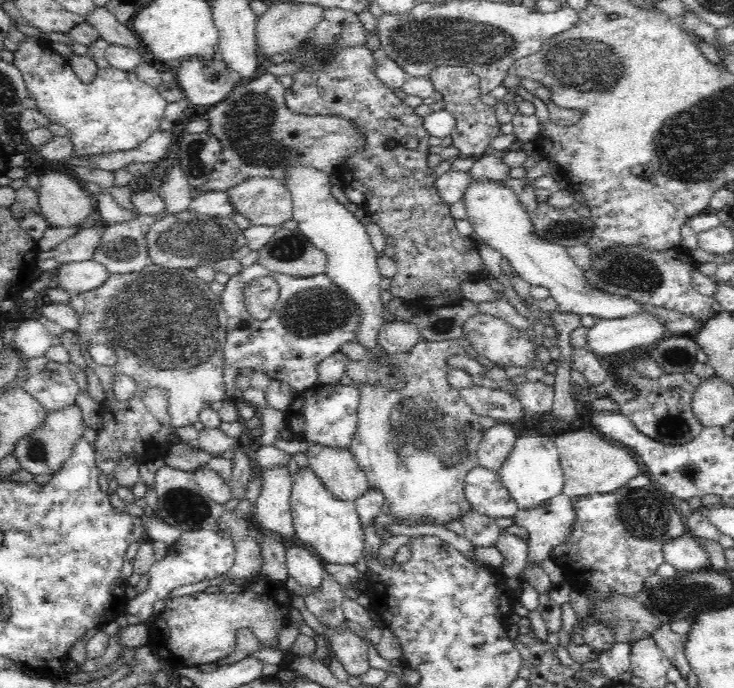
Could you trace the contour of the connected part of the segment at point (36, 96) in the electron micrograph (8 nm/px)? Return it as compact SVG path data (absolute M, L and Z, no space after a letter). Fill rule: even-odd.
M25 36L25 41L21 42L19 48L13 52L14 64L23 76L26 84L27 97L36 101L37 110L48 117L53 124L62 125L68 129L67 138L73 145L73 157L79 157L86 161L86 168L100 168L98 165L88 163L92 157L106 157L112 153L131 152L142 142L145 142L154 131L158 131L164 111L169 102L159 94L159 91L142 80L134 71L120 71L108 65L105 68L98 68L96 78L90 83L80 81L79 75L68 64L68 60L58 55L47 44L32 36Z

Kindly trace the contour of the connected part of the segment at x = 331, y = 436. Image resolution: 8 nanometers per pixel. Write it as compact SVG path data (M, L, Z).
M316 384L293 397L285 410L286 427L298 440L307 440L320 446L349 448L358 426L359 389L351 385Z

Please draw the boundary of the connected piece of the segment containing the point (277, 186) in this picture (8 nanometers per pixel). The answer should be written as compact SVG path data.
M252 176L224 190L229 204L250 221L251 226L268 226L280 229L287 220L293 219L291 193L281 179L272 176Z

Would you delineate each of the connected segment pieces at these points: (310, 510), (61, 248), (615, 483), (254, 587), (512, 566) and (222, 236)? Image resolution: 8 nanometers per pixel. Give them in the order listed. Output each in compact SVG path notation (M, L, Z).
M309 467L293 476L290 510L297 541L330 565L355 566L364 550L364 527L355 502L336 500L326 485Z
M90 223L83 229L79 230L74 236L69 236L64 242L57 244L51 250L39 251L37 260L48 260L54 258L61 264L68 264L69 262L84 262L92 260L100 238L104 233L106 226L94 226Z
M584 426L581 429L564 430L553 437L559 450L559 459L564 473L564 486L562 493L572 498L573 501L594 493L610 494L614 490L627 485L635 476L640 474L638 460L628 452L628 448L610 444L598 436L598 432Z
M261 577L241 587L241 594L196 592L192 596L167 598L166 607L150 627L148 646L152 652L174 669L216 663L234 652L240 630L251 630L252 638L268 650L280 650L280 631L289 623L292 595L286 583Z
M501 533L495 547L504 557L501 572L509 578L523 579L529 552L527 541L514 534Z
M190 211L181 214L168 215L166 218L158 219L157 222L148 230L147 233L148 256L151 262L160 267L166 268L190 268L196 266L210 266L219 260L232 258L236 250L247 245L247 238L230 218L208 217Z

